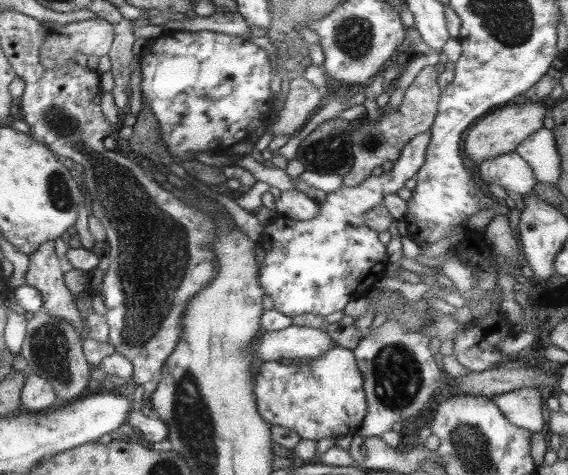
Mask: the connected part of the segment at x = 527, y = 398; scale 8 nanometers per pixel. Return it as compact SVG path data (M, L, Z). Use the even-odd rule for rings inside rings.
M523 386L516 390L491 395L490 399L511 425L535 433L543 429L541 396L535 386Z

